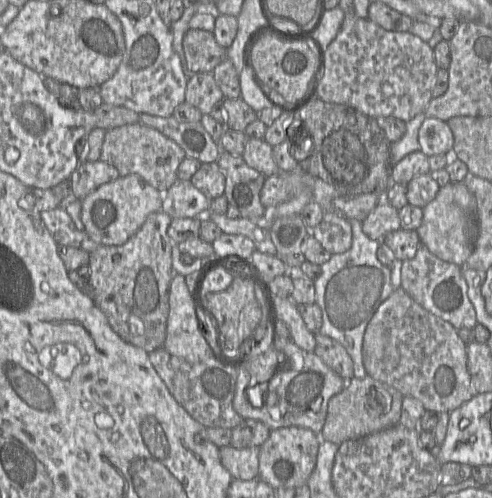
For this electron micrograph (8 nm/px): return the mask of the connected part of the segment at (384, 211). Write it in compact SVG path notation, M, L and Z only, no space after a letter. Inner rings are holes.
M383 199L362 221L363 232L373 240L382 241L385 235L400 228L399 210Z

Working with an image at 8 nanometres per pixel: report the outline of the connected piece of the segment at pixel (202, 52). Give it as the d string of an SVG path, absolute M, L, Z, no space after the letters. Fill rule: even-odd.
M189 28L183 37L183 51L190 73L212 72L227 58L227 49L220 46L213 34L201 29Z

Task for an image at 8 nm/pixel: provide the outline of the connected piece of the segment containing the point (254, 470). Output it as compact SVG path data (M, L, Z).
M231 445L221 447L221 464L231 474L233 479L252 480L259 478L260 447L237 449Z

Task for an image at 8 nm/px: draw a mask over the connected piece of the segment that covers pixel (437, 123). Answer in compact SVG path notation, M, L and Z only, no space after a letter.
M426 118L418 133L420 151L428 157L439 154L450 154L454 145L454 137L446 121L438 118Z

